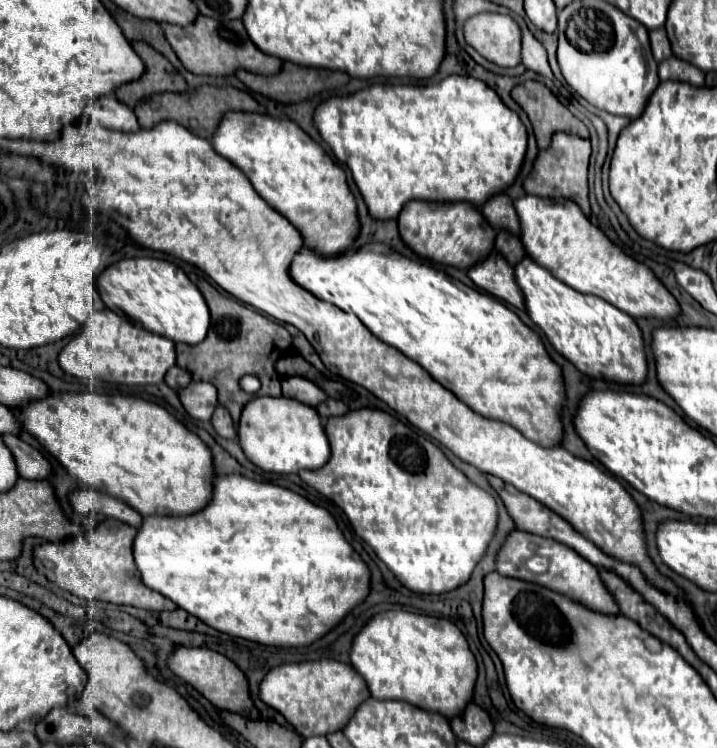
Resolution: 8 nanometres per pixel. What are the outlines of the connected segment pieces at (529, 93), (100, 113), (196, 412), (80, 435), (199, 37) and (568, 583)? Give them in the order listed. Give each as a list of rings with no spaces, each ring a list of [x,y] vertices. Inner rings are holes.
[[[523,81],[513,87],[511,97],[527,113],[539,149],[549,147],[549,135],[553,131],[589,137],[587,127],[579,119],[575,119],[543,83]]]
[[[113,95],[93,99],[89,107],[89,115],[97,119],[101,125],[115,129],[115,131],[137,131],[139,129],[133,109],[117,101]]]
[[[205,381],[189,383],[189,387],[179,391],[179,399],[181,399],[185,411],[197,421],[211,421],[217,405],[219,405],[217,387],[211,383],[205,383]]]
[[[91,391],[49,393],[21,411],[25,431],[61,463],[69,477],[129,503],[141,515],[187,515],[209,499],[211,451],[153,401]]]
[[[197,15],[195,21],[185,25],[185,27],[177,27],[171,23],[159,23],[159,27],[163,29],[165,39],[173,47],[173,51],[177,53],[183,67],[195,75],[229,75],[235,69],[271,75],[271,73],[277,73],[281,69],[281,59],[259,51],[251,43],[251,39],[249,39],[249,35],[239,19],[219,21],[219,19],[211,19],[205,15]]]
[[[513,531],[507,537],[505,547],[501,549],[501,553],[497,557],[497,571],[505,577],[515,577],[521,581],[529,581],[529,583],[537,583],[541,587],[547,587],[555,593],[561,593],[561,595],[581,603],[583,607],[587,607],[591,611],[605,613],[605,615],[619,615],[621,613],[619,605],[615,603],[613,593],[601,581],[597,567],[593,567],[587,559],[577,555],[571,547],[565,547],[561,543],[553,543],[549,539],[541,539],[539,535]]]

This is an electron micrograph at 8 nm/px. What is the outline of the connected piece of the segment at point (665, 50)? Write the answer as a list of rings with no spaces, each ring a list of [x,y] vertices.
[[[653,29],[653,31],[649,31],[649,37],[651,37],[651,49],[653,49],[655,61],[661,63],[663,59],[669,59],[671,57],[671,45],[669,45],[665,29]]]

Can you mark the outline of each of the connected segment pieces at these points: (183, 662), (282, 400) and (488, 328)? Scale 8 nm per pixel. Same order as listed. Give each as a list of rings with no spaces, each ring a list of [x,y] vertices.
[[[175,645],[175,649],[171,651],[169,659],[167,659],[167,667],[181,677],[183,681],[187,681],[189,685],[193,685],[209,703],[213,703],[219,709],[227,709],[233,713],[239,713],[243,717],[251,717],[251,719],[259,719],[259,711],[253,709],[253,703],[249,699],[249,691],[247,691],[247,679],[245,675],[221,653],[207,649],[207,647],[185,647],[185,645]]]
[[[255,397],[251,399],[239,421],[239,443],[251,463],[271,473],[299,473],[303,469],[321,469],[329,457],[331,447],[325,435],[323,421],[313,407],[297,403],[287,397]]]
[[[367,243],[365,253],[349,247],[335,257],[323,257],[303,245],[289,265],[289,277],[317,299],[357,315],[379,341],[419,363],[437,383],[455,393],[475,413],[509,423],[535,443],[551,447],[561,443],[559,405],[565,399],[561,369],[547,355],[539,335],[495,297],[471,289],[435,267],[411,261],[385,243]]]

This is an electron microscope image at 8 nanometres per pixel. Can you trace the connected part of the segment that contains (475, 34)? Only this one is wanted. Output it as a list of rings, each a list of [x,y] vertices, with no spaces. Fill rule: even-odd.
[[[481,13],[473,15],[463,25],[465,41],[485,59],[501,67],[515,67],[521,47],[521,31],[509,15]]]

